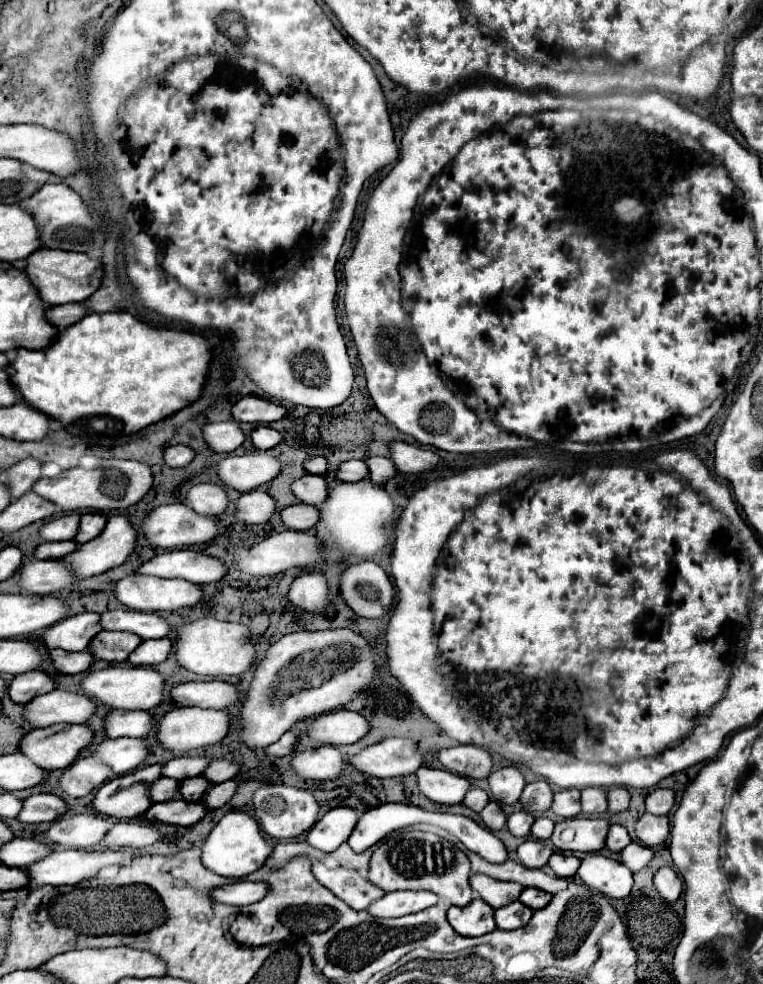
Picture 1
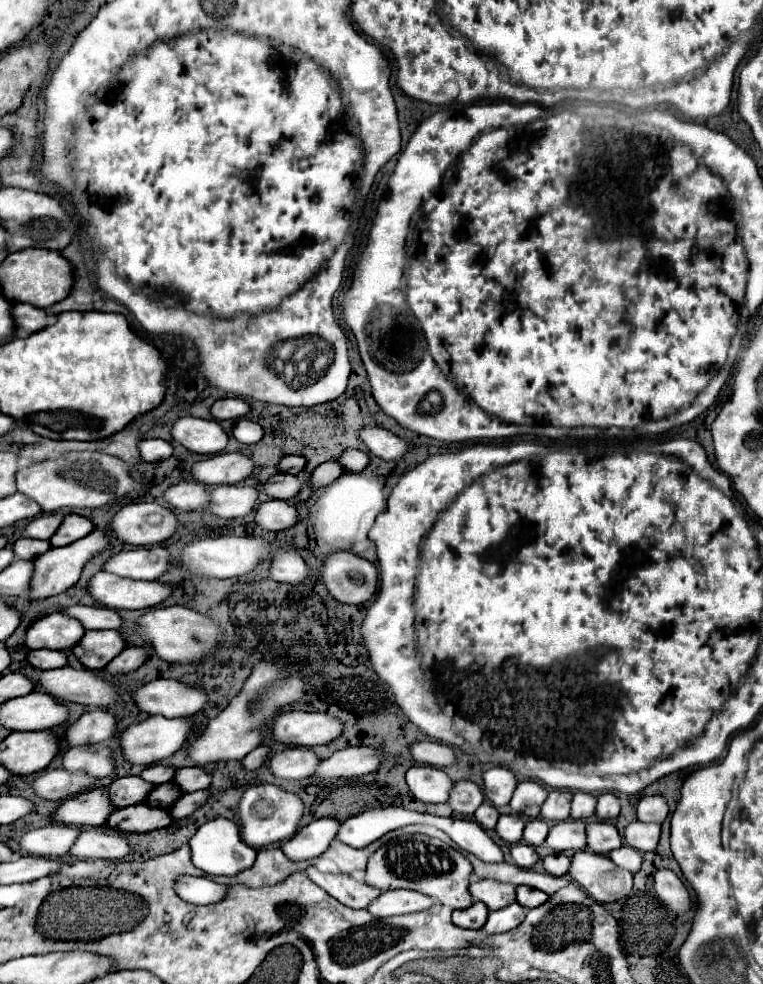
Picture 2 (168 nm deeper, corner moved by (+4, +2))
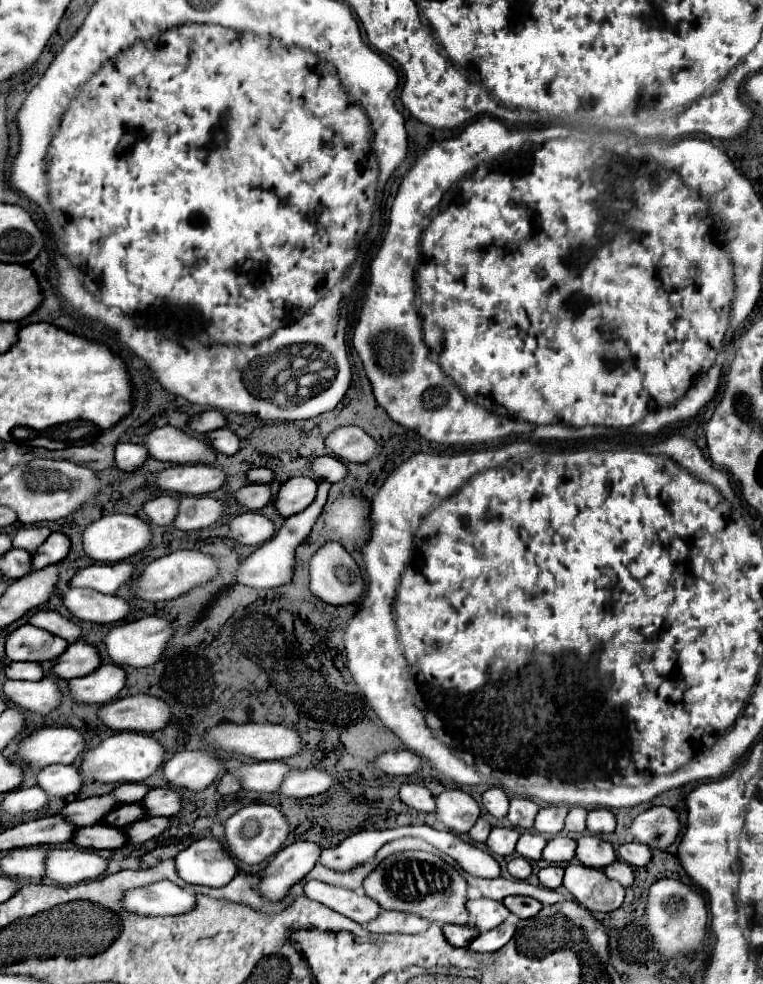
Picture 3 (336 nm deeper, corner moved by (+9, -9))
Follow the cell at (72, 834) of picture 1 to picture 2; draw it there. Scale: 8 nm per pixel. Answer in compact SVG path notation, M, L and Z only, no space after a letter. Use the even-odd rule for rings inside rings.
M53 822L49 826L41 826L23 834L23 838L19 840L19 848L31 856L63 858L73 846L73 840L79 836L79 832L81 830L75 826L61 826Z

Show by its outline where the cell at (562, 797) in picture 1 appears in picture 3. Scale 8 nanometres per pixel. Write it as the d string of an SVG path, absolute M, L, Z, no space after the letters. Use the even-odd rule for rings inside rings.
M550 805L542 807L536 815L534 829L538 833L560 833L564 829L564 819L566 819L568 807L564 805Z

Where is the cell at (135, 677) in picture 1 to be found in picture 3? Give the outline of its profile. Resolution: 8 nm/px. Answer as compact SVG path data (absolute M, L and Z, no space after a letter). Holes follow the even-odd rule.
M44 677L42 681L6 681L4 697L24 709L40 715L48 715L50 711L60 707L62 689L56 677Z

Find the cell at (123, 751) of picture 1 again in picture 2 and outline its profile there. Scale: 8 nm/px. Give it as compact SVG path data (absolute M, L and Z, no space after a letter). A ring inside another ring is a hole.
M105 744L69 748L63 754L63 768L67 772L85 772L93 778L105 778L113 772L113 756Z

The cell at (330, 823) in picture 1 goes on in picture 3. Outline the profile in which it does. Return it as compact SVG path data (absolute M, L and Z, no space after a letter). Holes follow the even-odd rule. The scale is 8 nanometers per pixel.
M304 839L280 849L262 871L264 879L258 885L260 895L272 901L284 899L288 889L304 879L306 873L316 865L320 851L320 845Z

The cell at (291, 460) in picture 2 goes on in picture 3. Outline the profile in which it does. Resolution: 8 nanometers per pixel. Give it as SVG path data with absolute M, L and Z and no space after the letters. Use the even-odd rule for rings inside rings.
M268 467L250 469L246 477L248 477L252 483L272 483L272 481L274 481L274 471L270 471Z

